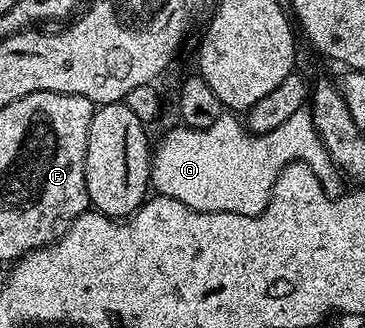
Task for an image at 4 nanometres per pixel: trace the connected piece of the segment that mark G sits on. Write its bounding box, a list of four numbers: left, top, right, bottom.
[151,109,328,215]

